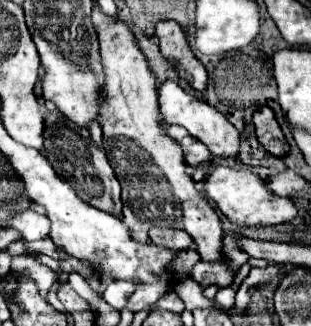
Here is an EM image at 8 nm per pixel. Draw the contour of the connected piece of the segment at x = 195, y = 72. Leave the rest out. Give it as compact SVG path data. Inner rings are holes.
M175 20L159 22L155 34L159 38L159 46L163 50L163 56L169 58L169 60L175 60L189 74L185 78L187 78L187 82L191 84L193 90L203 92L207 88L209 76L207 76L205 66L191 52L187 36L185 36L181 24L177 24Z

